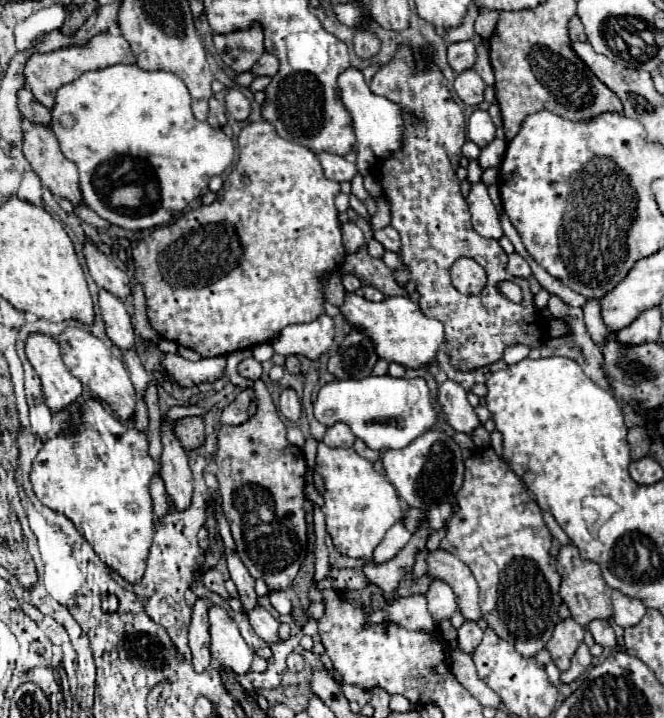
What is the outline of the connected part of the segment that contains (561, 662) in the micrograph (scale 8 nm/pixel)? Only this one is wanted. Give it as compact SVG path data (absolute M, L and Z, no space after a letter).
M567 618L555 626L553 636L545 648L549 650L551 660L559 666L559 670L569 668L569 662L571 662L577 646L583 642L583 636L585 636L585 628L577 626L577 622L573 622L573 618Z

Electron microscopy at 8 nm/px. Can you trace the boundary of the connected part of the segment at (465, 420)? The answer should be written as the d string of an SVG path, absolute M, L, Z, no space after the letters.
M445 380L443 384L439 384L437 402L439 402L441 412L445 414L447 424L455 428L457 432L471 434L471 430L479 426L473 406L467 402L467 390L461 384L453 380Z

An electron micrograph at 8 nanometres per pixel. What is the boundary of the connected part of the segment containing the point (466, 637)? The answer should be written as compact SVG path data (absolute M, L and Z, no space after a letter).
M465 622L461 628L459 628L459 650L463 652L473 652L479 642L483 638L483 630L475 624L475 622Z

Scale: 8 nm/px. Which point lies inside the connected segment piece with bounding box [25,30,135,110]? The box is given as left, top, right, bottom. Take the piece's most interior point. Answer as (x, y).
(44, 73)

